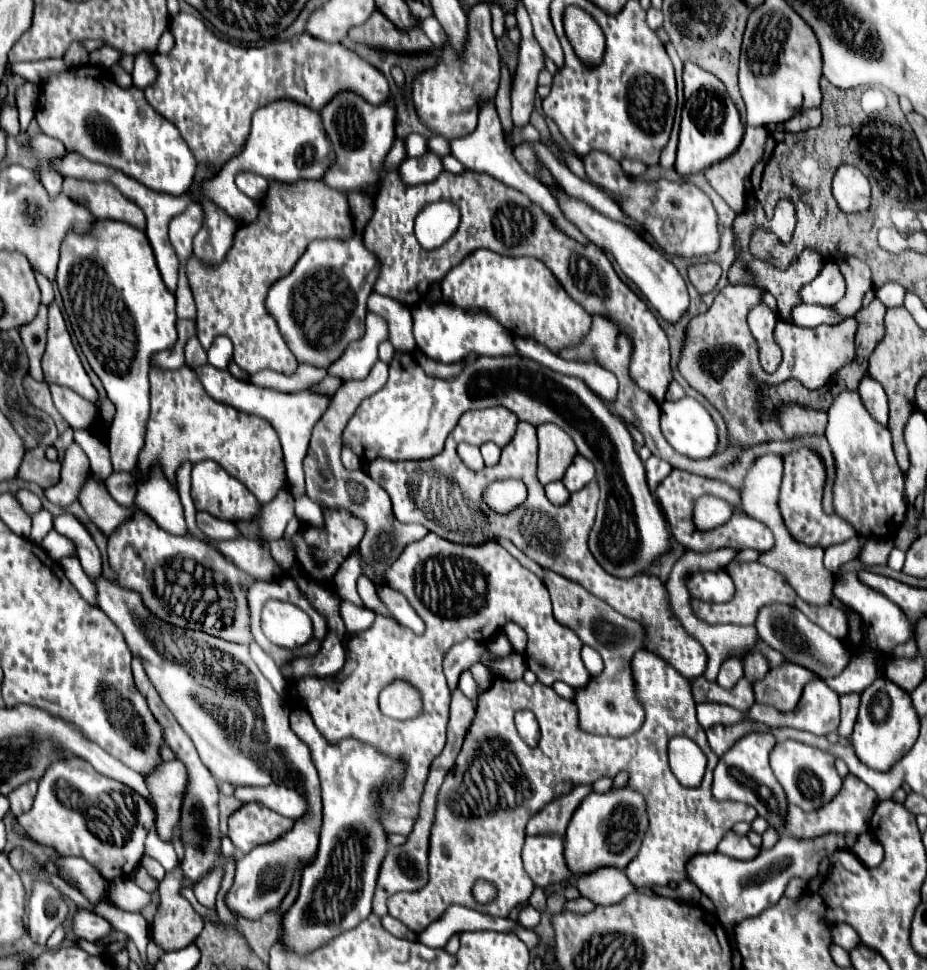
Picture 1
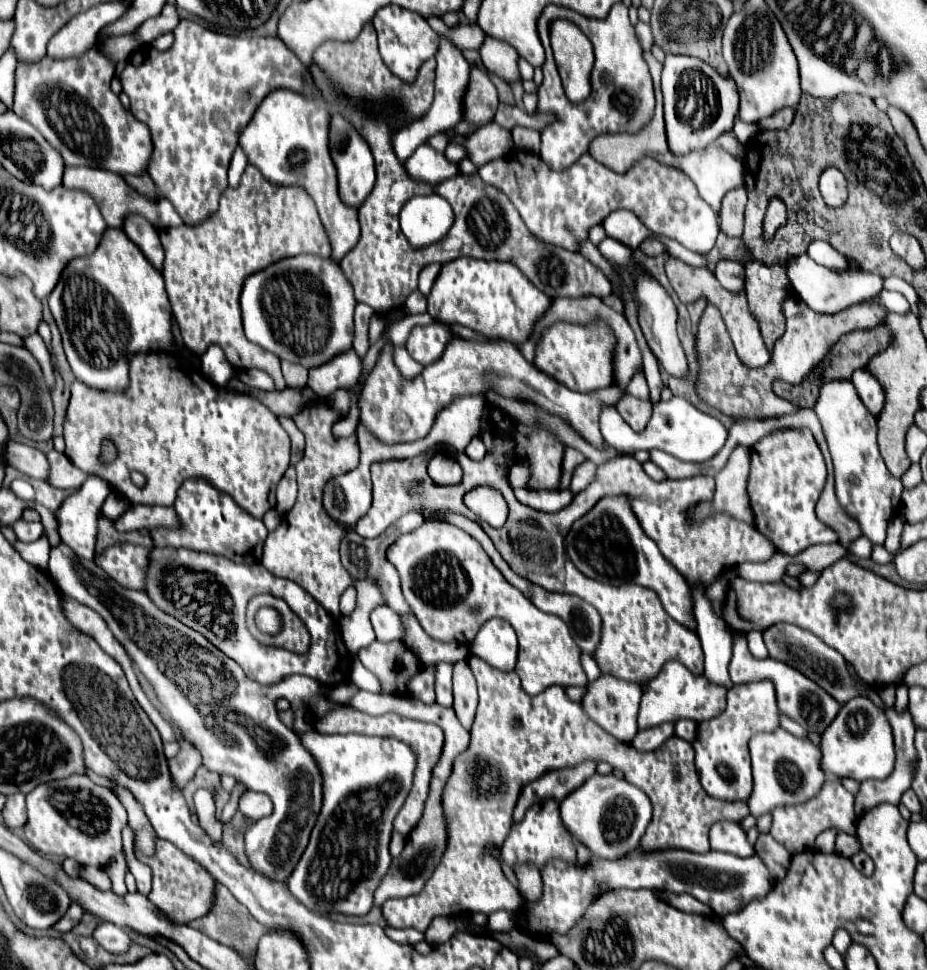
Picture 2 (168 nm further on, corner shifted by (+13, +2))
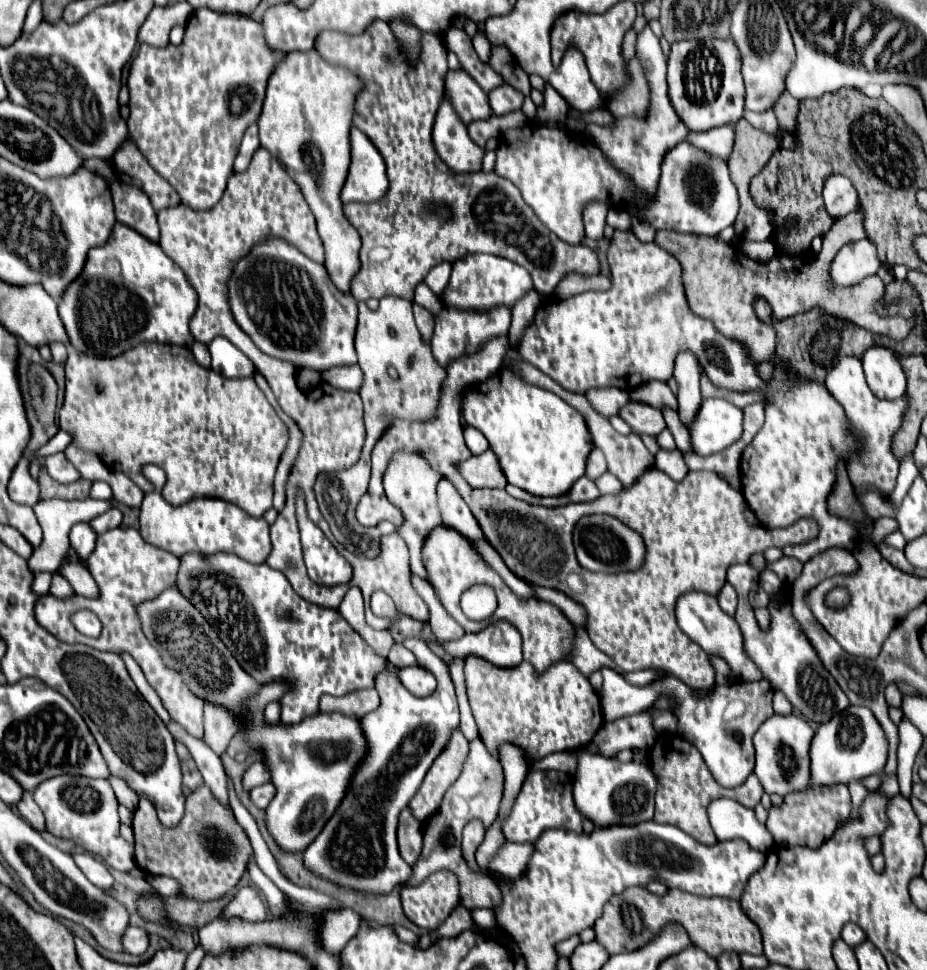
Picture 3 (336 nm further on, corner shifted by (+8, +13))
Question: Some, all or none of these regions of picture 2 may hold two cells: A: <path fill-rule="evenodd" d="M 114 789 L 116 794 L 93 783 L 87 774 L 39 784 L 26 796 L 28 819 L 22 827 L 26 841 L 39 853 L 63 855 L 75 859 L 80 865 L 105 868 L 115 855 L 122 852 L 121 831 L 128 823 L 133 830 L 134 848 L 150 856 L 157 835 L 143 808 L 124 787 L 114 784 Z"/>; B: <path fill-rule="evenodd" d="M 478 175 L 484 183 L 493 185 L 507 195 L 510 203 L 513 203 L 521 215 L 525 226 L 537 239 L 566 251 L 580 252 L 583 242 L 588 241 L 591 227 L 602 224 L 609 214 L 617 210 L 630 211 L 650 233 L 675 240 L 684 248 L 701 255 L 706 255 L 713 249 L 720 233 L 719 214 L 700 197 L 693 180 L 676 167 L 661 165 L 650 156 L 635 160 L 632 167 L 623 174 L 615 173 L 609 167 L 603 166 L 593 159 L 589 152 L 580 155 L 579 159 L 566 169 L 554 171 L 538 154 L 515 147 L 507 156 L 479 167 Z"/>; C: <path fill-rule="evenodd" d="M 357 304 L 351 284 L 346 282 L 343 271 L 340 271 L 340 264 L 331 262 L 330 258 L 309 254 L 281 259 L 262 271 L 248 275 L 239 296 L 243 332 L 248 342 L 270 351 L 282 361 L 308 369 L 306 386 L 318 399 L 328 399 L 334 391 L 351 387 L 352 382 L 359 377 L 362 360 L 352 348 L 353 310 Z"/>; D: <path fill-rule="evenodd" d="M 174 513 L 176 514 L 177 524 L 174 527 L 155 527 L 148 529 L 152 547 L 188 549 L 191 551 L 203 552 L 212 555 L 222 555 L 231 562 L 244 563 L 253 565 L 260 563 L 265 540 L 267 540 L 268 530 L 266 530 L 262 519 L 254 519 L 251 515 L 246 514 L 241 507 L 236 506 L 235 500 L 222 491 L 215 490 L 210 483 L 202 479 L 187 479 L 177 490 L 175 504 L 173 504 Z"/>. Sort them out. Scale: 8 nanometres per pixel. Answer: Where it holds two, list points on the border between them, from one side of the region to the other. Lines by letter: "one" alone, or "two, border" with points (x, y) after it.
A: two, border (116, 793), (126, 811), (128, 822)
B: one
C: two, border (351, 349), (337, 354), (327, 362), (308, 369)
D: one

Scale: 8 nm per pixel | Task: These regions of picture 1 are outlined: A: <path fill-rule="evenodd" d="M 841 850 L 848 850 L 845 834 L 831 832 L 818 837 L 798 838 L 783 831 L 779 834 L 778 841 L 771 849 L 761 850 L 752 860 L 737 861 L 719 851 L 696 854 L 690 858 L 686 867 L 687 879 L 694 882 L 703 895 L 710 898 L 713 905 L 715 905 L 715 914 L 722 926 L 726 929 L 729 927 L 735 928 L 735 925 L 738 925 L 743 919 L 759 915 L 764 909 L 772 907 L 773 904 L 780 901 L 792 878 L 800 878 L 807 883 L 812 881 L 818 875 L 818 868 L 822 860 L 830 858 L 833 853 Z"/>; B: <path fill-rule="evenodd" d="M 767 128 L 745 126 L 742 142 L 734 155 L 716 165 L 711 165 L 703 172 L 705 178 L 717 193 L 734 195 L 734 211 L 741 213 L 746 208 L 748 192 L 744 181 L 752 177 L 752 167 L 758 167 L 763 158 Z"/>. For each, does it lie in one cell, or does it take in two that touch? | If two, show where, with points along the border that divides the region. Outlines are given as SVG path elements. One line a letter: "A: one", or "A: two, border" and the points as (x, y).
A: one
B: one

